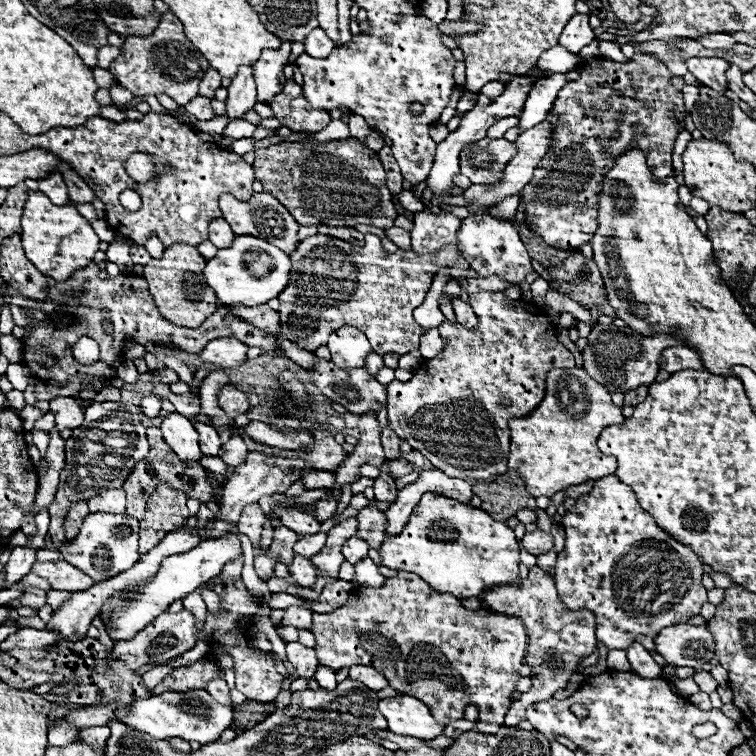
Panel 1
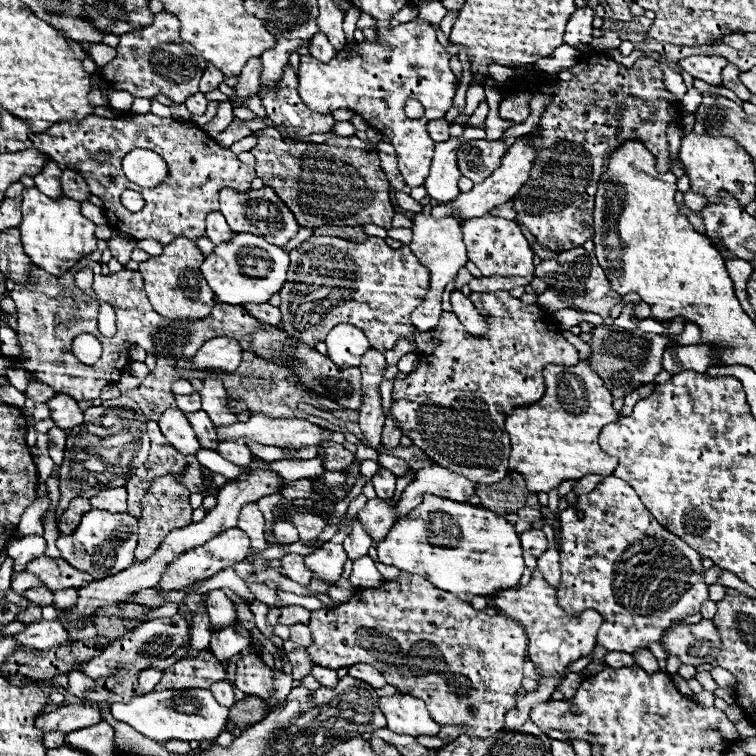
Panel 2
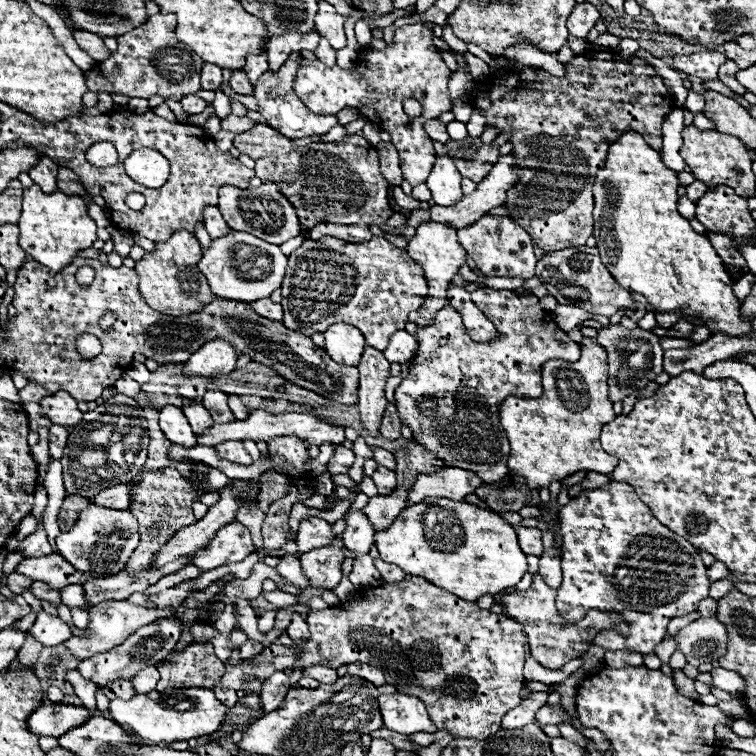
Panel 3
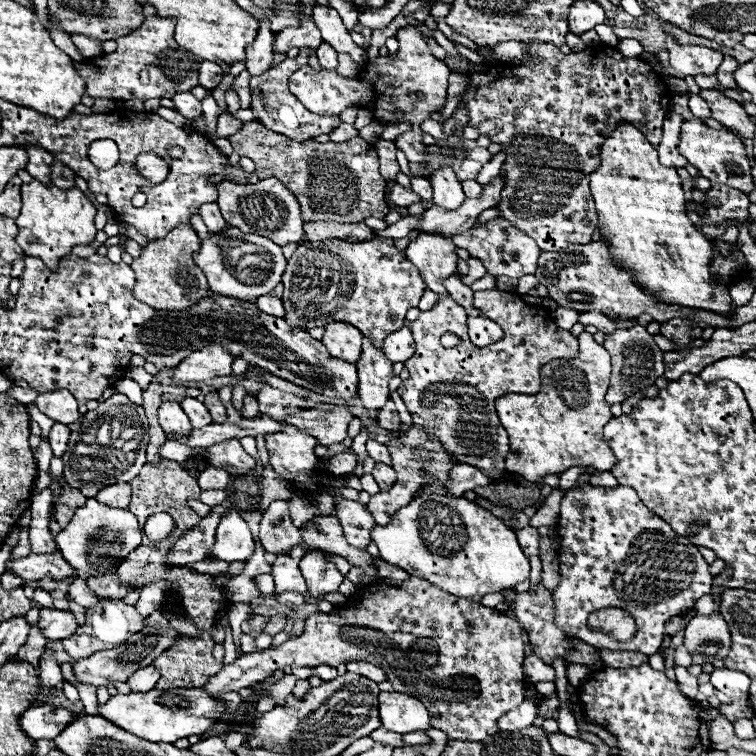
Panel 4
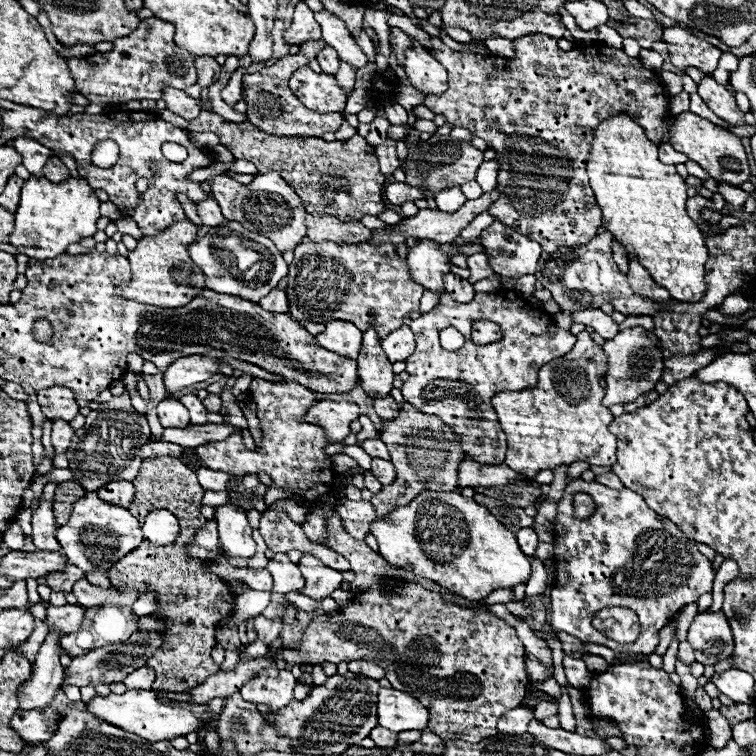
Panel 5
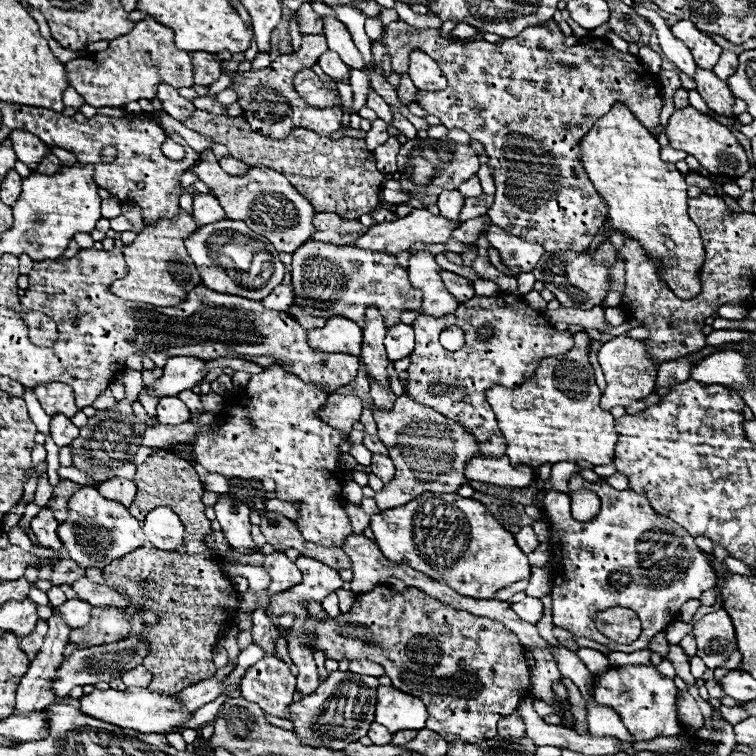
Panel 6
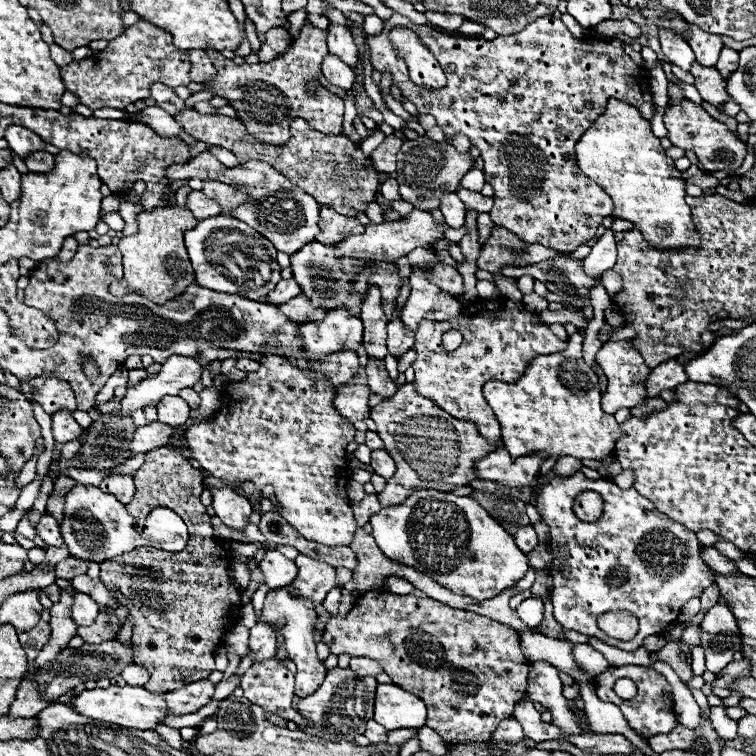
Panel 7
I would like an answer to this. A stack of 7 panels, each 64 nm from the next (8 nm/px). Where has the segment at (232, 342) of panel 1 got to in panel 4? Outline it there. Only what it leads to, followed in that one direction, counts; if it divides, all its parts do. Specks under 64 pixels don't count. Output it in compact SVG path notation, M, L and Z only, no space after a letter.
M208 344L202 350L192 352L188 360L182 360L174 368L174 380L180 384L192 384L214 376L228 376L232 362L232 354L222 344Z

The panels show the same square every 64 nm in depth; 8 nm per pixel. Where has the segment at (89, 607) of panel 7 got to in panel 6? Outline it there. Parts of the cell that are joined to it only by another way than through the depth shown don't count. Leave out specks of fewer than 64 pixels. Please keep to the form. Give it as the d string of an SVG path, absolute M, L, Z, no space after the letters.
M74 598L74 600L66 600L62 606L56 606L54 610L74 630L74 628L82 628L84 624L88 624L88 616L90 616L92 606L88 602L84 602L84 600Z

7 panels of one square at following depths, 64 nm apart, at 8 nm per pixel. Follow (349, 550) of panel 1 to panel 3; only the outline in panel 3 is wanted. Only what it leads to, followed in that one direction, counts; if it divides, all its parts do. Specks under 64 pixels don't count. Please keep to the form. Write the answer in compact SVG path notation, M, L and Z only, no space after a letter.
M348 512L346 522L348 522L348 526L342 534L344 546L356 556L368 554L370 546L374 544L374 534L376 534L372 524L368 522L368 518L362 512Z

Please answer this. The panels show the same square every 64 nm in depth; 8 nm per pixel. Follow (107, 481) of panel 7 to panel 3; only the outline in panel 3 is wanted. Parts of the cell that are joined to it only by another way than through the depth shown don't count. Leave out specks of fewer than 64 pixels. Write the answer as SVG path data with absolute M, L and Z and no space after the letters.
M116 484L112 488L106 488L100 494L96 494L90 502L100 504L104 508L130 508L128 484Z

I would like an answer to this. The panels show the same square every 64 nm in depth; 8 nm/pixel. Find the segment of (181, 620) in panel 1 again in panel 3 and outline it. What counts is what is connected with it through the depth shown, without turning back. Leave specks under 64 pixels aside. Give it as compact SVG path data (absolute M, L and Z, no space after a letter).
M160 618L160 620L152 622L152 624L146 624L146 626L138 628L120 646L110 648L108 652L102 652L102 654L94 654L94 656L90 656L86 660L80 660L78 672L84 678L96 682L98 686L104 686L106 682L112 682L116 678L124 678L124 676L132 678L142 668L156 666L158 662L162 662L164 656L168 656L176 648L180 636L182 636L182 622L178 618Z

